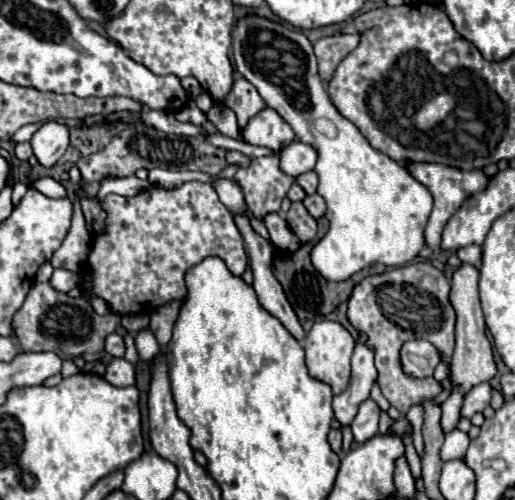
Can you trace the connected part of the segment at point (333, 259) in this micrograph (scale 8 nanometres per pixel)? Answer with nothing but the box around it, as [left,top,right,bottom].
[232,16,432,282]

